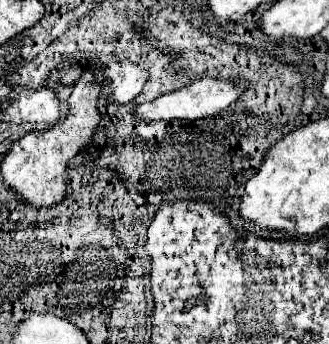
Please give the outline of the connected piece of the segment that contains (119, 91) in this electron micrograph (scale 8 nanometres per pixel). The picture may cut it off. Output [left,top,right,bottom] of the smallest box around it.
[106,63,148,103]

